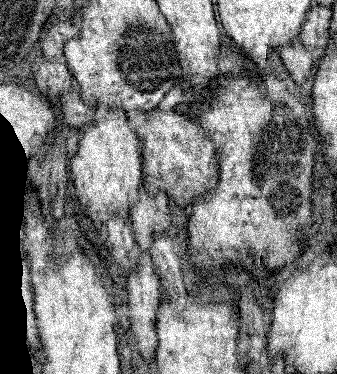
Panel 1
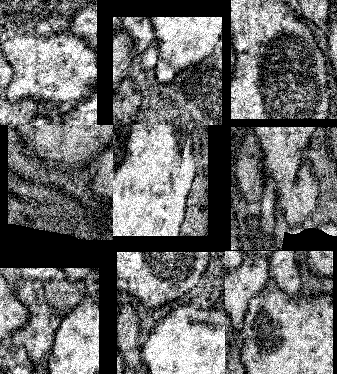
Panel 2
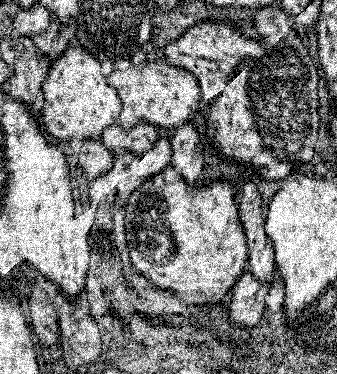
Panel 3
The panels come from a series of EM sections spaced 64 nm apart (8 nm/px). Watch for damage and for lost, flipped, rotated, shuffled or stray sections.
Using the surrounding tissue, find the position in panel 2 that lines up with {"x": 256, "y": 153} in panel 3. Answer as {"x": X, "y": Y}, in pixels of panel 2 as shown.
{"x": 139, "y": 270}

